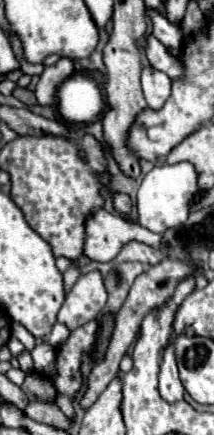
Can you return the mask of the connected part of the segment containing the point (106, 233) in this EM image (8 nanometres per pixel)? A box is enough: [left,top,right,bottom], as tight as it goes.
[84,207,164,261]

